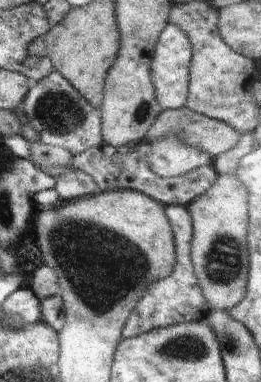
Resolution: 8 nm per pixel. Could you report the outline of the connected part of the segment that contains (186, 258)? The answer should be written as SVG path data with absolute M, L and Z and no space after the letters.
M169 207L165 215L170 221L175 238L176 262L173 271L165 279L154 282L131 310L122 329L122 338L143 335L153 328L169 327L175 324L206 320L211 310L195 279L193 262L191 261L191 241L193 240L193 222L187 208Z

